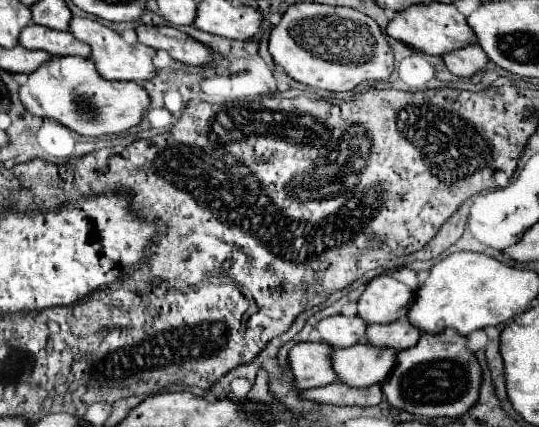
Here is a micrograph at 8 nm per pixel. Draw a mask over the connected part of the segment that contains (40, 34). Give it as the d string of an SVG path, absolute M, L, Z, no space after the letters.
M41 25L25 27L19 35L19 45L23 45L25 49L41 49L49 55L89 57L89 45L77 41L69 31L41 29Z

